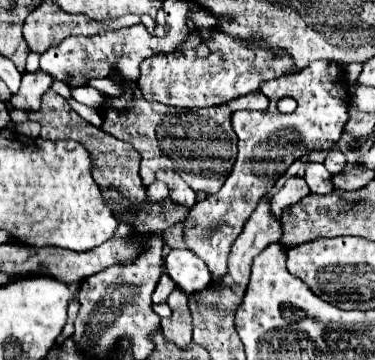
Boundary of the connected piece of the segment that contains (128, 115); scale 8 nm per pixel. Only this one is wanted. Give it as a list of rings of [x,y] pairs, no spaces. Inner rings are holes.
[[[111,71],[107,77],[113,83],[123,85],[123,93],[119,97],[105,95],[105,103],[109,105],[101,109],[101,117],[103,117],[101,129],[121,141],[131,143],[141,153],[143,161],[141,161],[139,173],[141,173],[143,183],[151,185],[155,181],[155,171],[161,167],[167,167],[167,169],[177,171],[196,194],[206,193],[207,196],[219,191],[227,178],[226,175],[231,173],[235,165],[237,137],[231,127],[231,115],[239,109],[259,109],[261,105],[259,99],[265,99],[265,109],[269,103],[261,91],[255,91],[251,95],[233,99],[221,107],[177,109],[177,107],[161,105],[157,101],[147,101],[139,93],[135,81],[123,79],[117,71]],[[157,137],[161,137],[161,147],[159,147]]]

